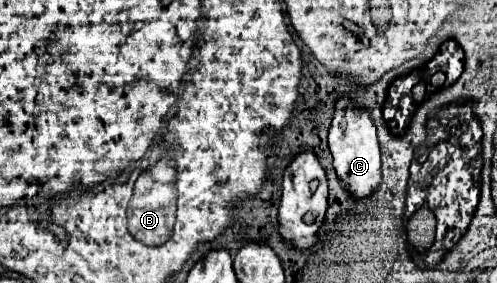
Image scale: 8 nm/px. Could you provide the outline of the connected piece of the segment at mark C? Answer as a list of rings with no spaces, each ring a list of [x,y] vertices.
[[[338,100],[330,136],[328,136],[328,146],[330,146],[330,154],[332,154],[332,168],[334,168],[336,176],[340,178],[344,190],[352,198],[362,200],[362,198],[368,198],[374,192],[378,192],[378,186],[382,182],[380,148],[378,148],[378,138],[376,138],[376,126],[374,126],[368,110],[354,108],[352,100]]]

